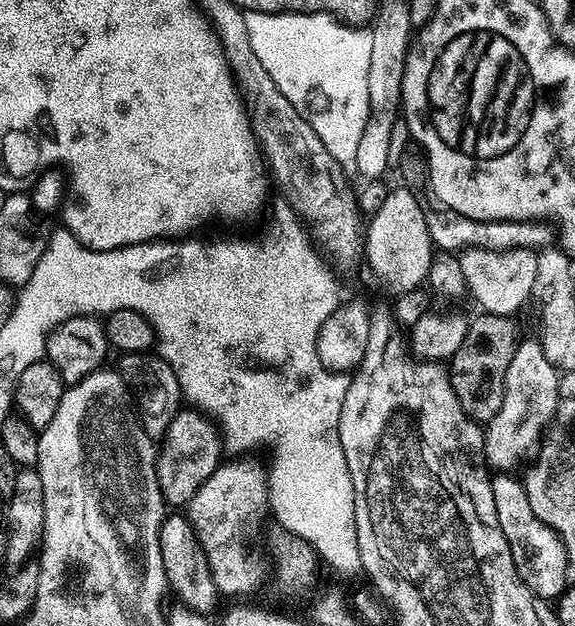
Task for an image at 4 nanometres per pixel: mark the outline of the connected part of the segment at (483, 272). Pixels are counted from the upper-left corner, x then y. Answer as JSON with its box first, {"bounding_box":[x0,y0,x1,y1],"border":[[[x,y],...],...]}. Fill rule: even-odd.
{"bounding_box":[459,249,539,317],"border":[[[472,249],[459,255],[467,291],[478,302],[483,313],[515,317],[539,283],[537,253],[533,250],[512,249],[492,251]]]}

